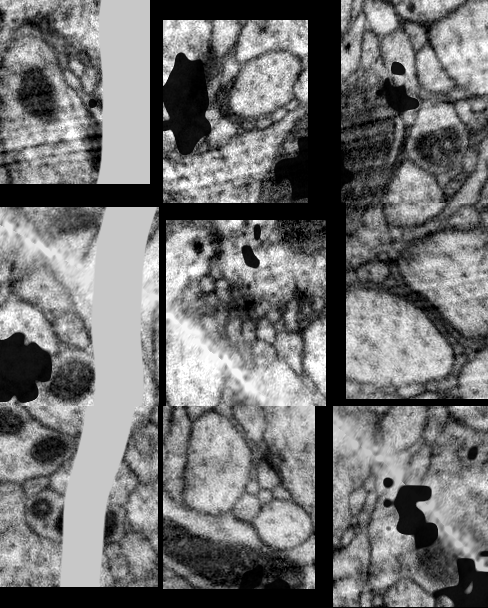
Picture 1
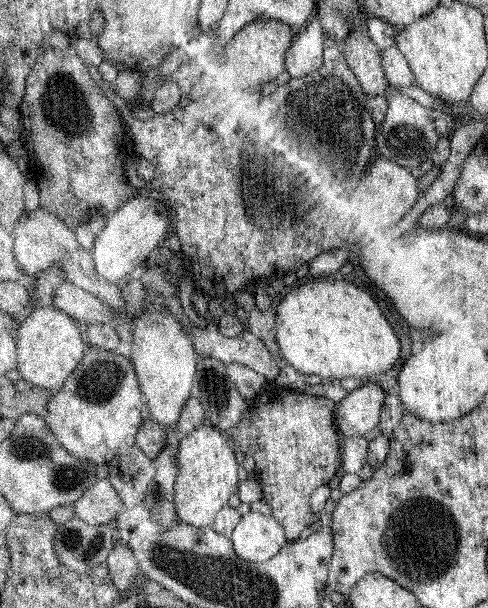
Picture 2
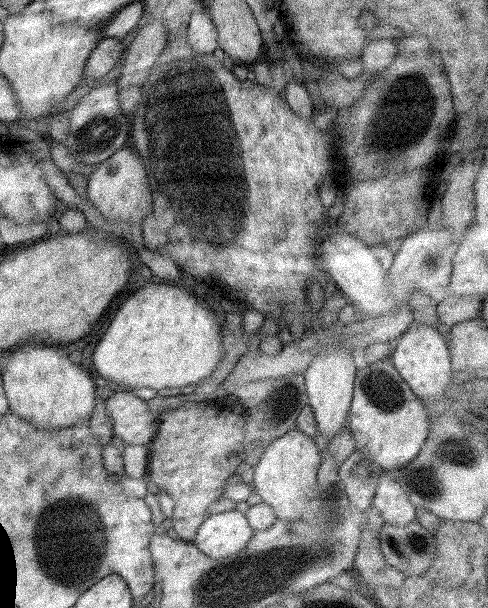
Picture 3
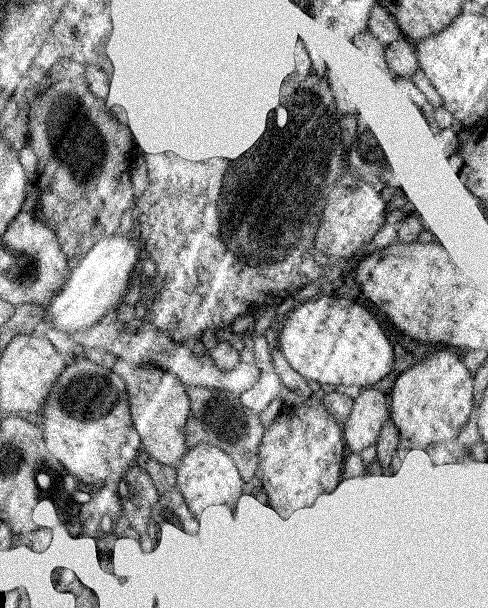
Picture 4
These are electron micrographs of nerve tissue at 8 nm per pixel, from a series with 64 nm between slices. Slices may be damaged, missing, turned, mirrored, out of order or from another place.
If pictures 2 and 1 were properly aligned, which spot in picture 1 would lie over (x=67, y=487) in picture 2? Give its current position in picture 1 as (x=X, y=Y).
(x=41, y=457)

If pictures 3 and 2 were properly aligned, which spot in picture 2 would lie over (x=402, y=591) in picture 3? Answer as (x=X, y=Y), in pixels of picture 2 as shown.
(x=92, y=587)

